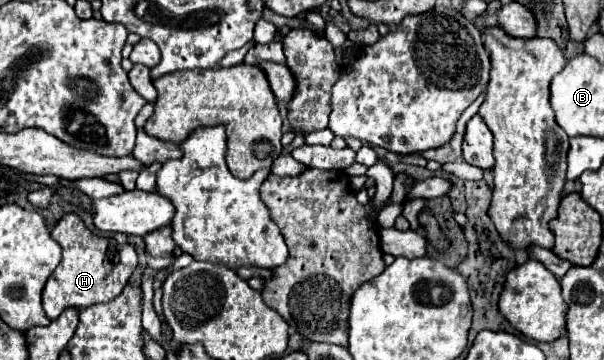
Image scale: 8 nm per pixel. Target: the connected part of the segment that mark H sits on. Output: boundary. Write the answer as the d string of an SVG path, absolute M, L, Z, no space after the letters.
M74 212L64 214L62 220L56 222L52 228L52 238L62 248L62 262L50 274L42 292L42 306L50 320L58 318L68 306L86 308L98 302L110 302L128 284L128 278L138 264L136 250L130 244L118 244L112 238L94 236L94 232L90 232L82 218Z

